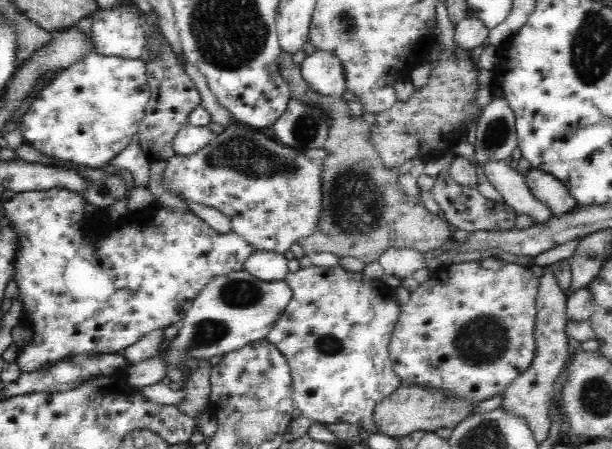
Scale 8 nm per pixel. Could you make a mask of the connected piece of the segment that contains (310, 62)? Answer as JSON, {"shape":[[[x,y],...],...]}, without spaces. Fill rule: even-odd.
{"shape":[[[314,51],[300,66],[302,78],[322,96],[338,97],[344,93],[344,71],[340,61],[326,51]]]}

